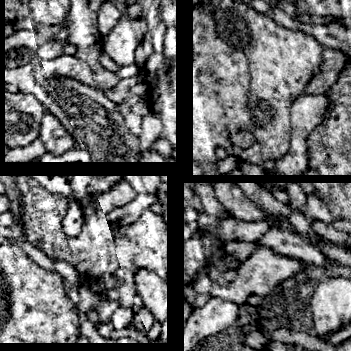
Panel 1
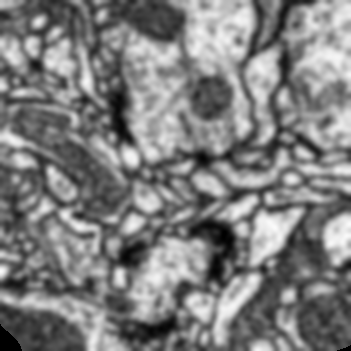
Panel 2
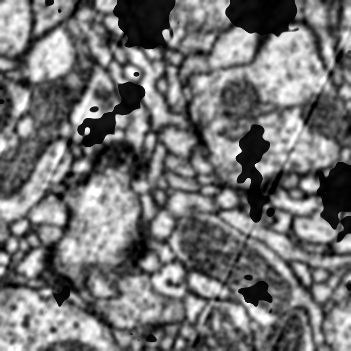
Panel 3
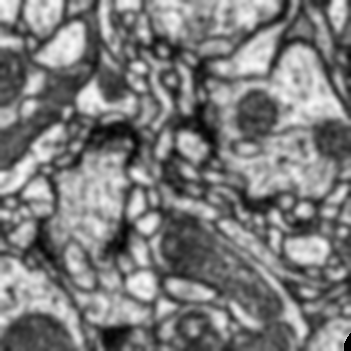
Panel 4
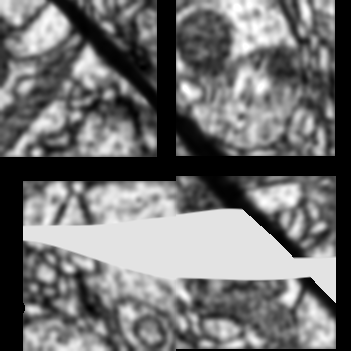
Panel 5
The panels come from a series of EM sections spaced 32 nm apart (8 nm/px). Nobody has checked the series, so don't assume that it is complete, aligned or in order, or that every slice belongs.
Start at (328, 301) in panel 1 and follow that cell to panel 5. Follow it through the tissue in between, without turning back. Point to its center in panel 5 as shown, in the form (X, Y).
(50, 30)

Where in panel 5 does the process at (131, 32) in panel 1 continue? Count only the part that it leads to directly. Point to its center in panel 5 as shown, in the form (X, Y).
(268, 200)

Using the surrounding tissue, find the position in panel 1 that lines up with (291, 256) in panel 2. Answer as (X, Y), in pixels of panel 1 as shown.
(276, 305)

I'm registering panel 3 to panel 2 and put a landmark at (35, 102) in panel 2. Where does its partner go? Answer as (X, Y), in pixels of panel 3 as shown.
(289, 274)

